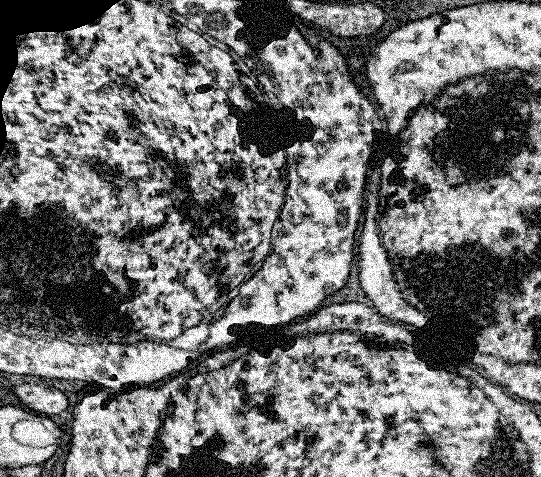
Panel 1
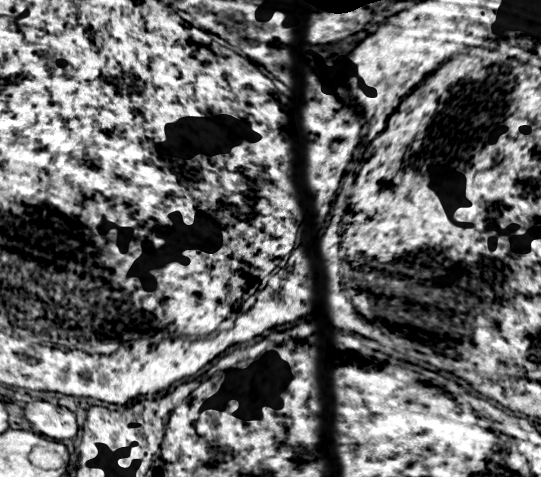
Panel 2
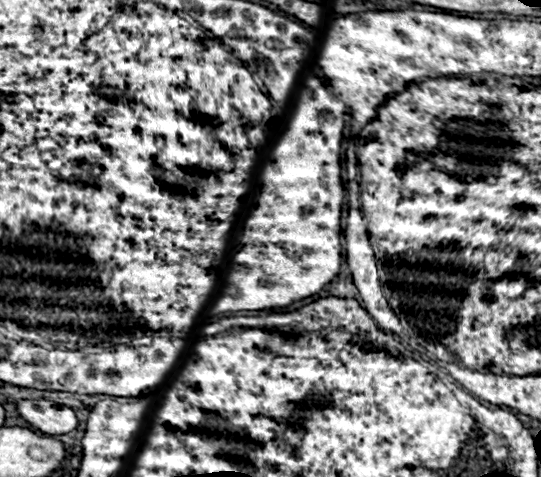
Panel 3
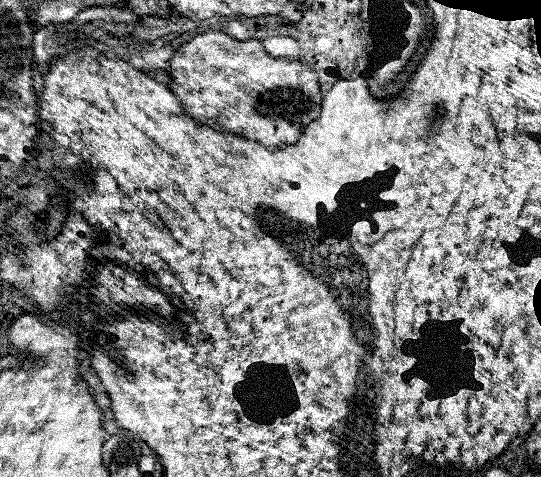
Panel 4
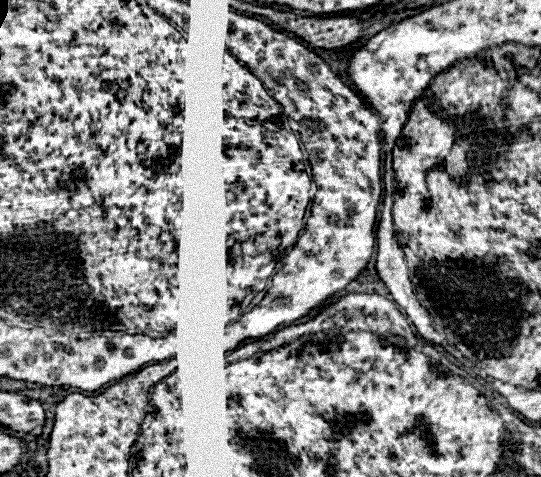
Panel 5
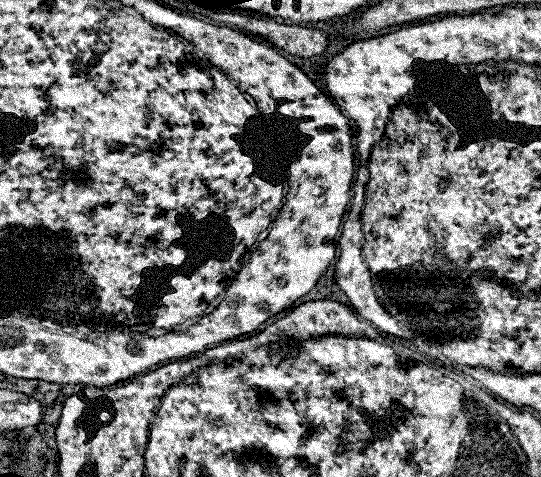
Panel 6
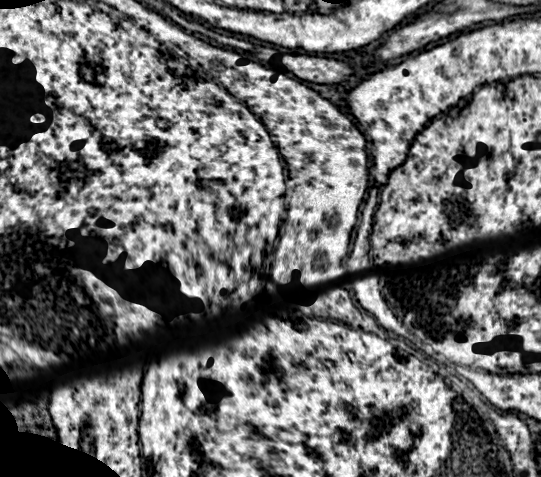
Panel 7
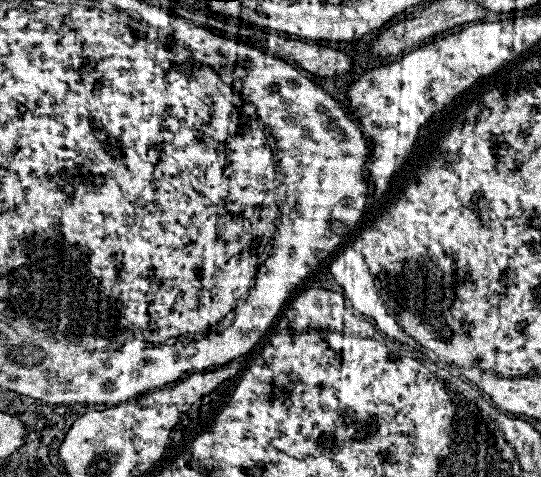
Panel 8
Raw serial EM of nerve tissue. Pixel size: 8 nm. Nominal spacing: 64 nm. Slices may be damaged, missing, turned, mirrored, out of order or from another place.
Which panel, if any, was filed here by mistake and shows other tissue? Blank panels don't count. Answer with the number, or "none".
4

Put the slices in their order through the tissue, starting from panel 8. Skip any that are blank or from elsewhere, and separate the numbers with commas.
8, 7, 6, 5, 3, 2, 1

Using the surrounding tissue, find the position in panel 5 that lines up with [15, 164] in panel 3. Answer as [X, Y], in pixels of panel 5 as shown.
[16, 174]

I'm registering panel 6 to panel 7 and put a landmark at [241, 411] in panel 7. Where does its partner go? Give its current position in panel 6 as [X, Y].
[247, 440]

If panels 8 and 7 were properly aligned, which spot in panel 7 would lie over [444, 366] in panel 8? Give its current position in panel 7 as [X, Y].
[443, 366]

